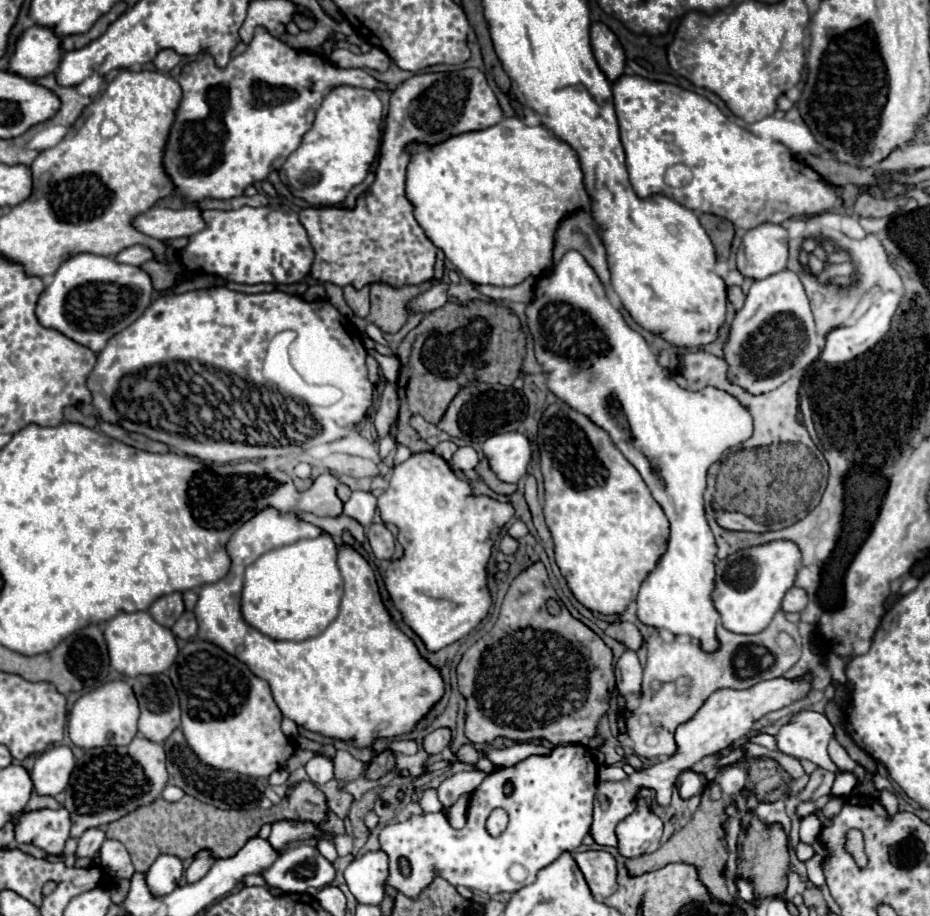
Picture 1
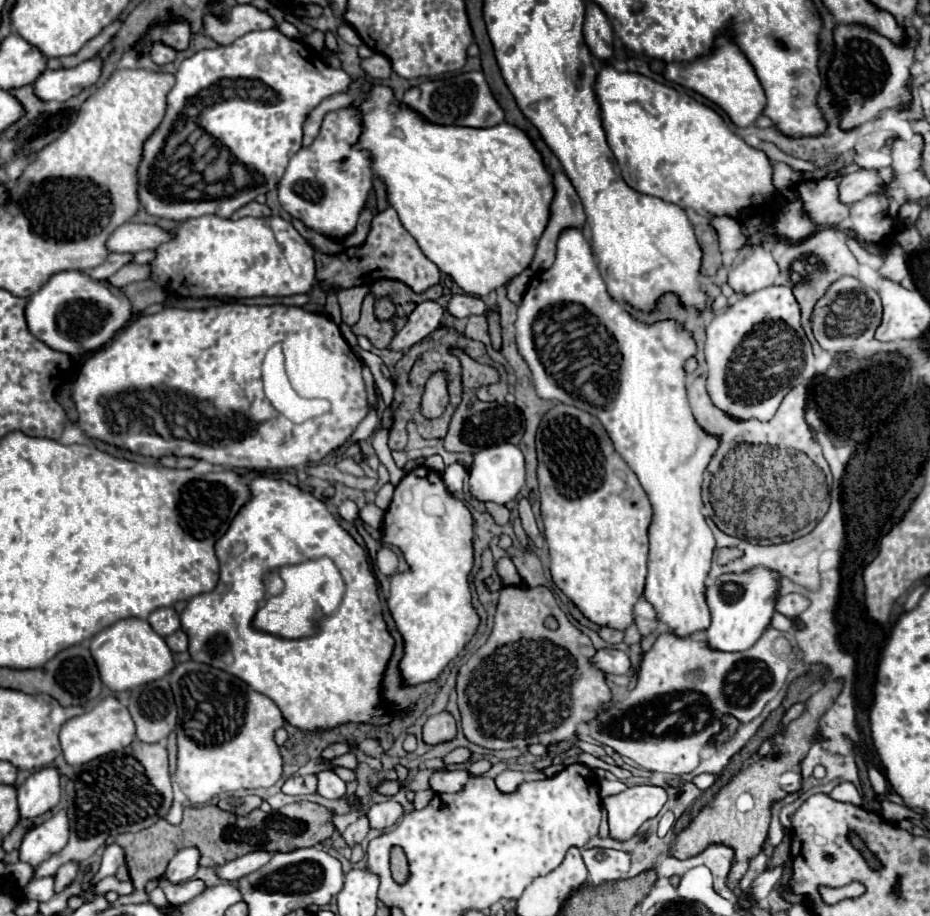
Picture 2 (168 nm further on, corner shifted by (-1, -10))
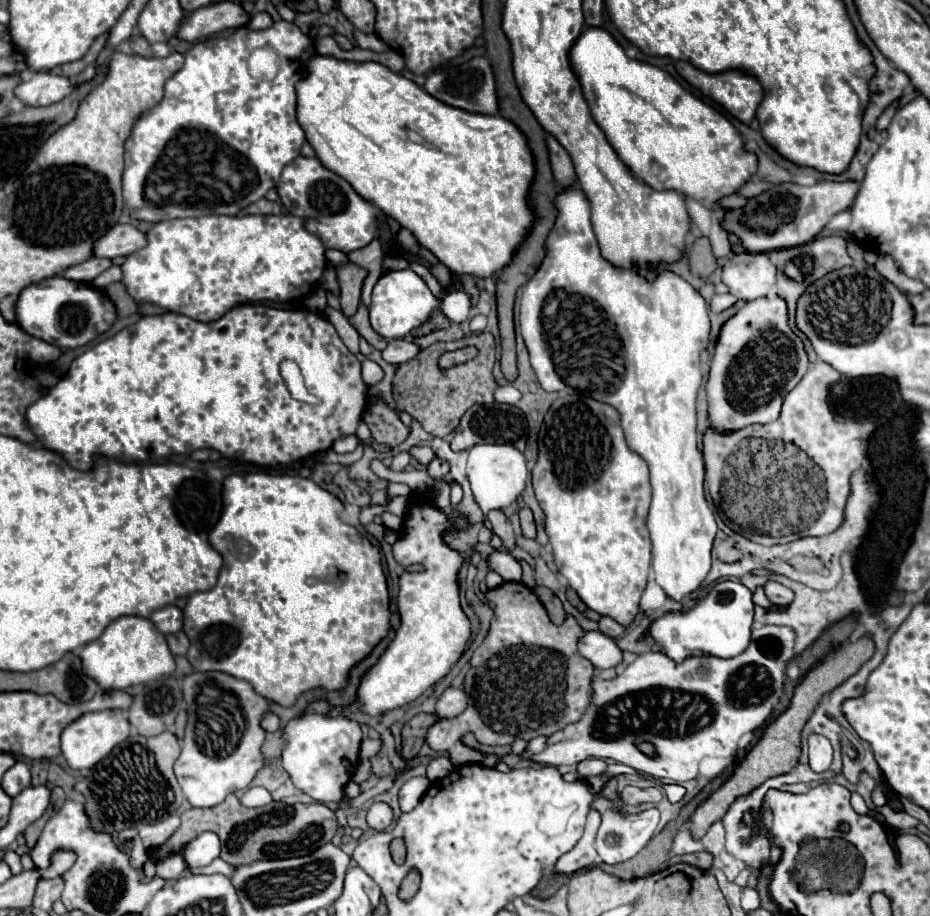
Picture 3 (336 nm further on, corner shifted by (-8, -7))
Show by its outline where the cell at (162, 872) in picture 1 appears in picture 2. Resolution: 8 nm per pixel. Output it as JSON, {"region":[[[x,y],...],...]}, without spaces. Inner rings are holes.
{"region":[[[191,846],[191,848],[179,850],[173,856],[173,860],[167,866],[165,878],[169,878],[173,884],[187,882],[195,876],[197,870],[199,870],[199,850],[195,846]]]}

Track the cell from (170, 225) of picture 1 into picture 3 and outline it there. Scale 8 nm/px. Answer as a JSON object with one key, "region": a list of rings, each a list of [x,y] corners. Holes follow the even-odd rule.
{"region":[[[116,225],[94,243],[94,257],[120,257],[130,255],[146,245],[146,233],[136,225]]]}

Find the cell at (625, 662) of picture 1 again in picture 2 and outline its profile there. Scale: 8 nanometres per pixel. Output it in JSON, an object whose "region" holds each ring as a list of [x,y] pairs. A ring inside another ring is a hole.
{"region":[[[613,648],[597,650],[589,662],[605,674],[625,674],[631,666],[629,656],[621,650],[613,650]]]}

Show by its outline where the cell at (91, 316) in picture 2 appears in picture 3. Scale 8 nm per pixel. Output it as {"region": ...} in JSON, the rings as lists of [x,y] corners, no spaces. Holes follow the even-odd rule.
{"region":[[[62,275],[44,279],[32,287],[26,287],[16,303],[16,321],[28,335],[54,343],[62,349],[84,347],[98,335],[106,333],[118,319],[116,305],[96,287],[88,283],[76,283]]]}

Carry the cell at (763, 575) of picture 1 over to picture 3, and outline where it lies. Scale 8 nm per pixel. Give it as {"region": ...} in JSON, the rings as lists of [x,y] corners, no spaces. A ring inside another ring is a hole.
{"region":[[[738,579],[718,581],[700,603],[688,613],[668,613],[650,625],[650,635],[662,647],[662,651],[682,661],[688,655],[714,655],[714,657],[736,657],[742,653],[752,639],[754,623],[754,601],[752,591]]]}

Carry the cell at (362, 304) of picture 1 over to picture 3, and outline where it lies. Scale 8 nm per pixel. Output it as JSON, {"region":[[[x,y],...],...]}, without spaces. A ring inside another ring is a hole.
{"region":[[[346,263],[336,269],[338,271],[338,283],[340,283],[340,305],[342,313],[346,317],[352,317],[360,305],[360,295],[362,295],[362,285],[368,277],[368,271],[354,265]]]}

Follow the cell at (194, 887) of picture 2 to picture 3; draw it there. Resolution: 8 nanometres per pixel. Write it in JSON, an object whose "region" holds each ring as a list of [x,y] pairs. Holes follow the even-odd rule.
{"region":[[[172,855],[172,859],[166,859],[164,863],[158,863],[156,865],[156,875],[170,881],[170,879],[178,879],[182,873],[184,873],[184,859],[182,855]]]}

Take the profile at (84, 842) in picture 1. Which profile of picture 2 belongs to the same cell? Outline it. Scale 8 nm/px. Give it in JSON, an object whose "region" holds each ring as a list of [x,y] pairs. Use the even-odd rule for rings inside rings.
{"region":[[[67,862],[57,870],[57,874],[55,874],[55,892],[61,892],[65,886],[69,886],[77,878],[77,868],[79,868],[79,864]]]}

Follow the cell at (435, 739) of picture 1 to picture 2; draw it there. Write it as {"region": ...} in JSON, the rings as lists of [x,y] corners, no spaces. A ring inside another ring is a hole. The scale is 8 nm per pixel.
{"region":[[[439,712],[427,718],[423,726],[423,740],[427,744],[439,744],[451,738],[455,738],[455,718],[451,712]]]}

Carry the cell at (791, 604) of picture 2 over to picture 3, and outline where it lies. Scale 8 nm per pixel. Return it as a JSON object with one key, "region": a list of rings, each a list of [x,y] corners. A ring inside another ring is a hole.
{"region":[[[768,583],[764,587],[764,591],[766,591],[768,599],[776,607],[786,607],[786,605],[790,605],[794,601],[794,591],[788,589],[788,587],[784,587],[784,585],[780,585],[780,583]]]}

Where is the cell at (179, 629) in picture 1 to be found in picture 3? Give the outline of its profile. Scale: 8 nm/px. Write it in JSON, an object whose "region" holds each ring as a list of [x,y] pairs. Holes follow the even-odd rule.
{"region":[[[178,631],[178,633],[174,633],[174,635],[168,635],[166,639],[168,639],[168,647],[170,647],[170,651],[172,651],[174,655],[186,655],[186,653],[188,653],[190,641],[188,641],[188,637],[186,637],[184,631]]]}

